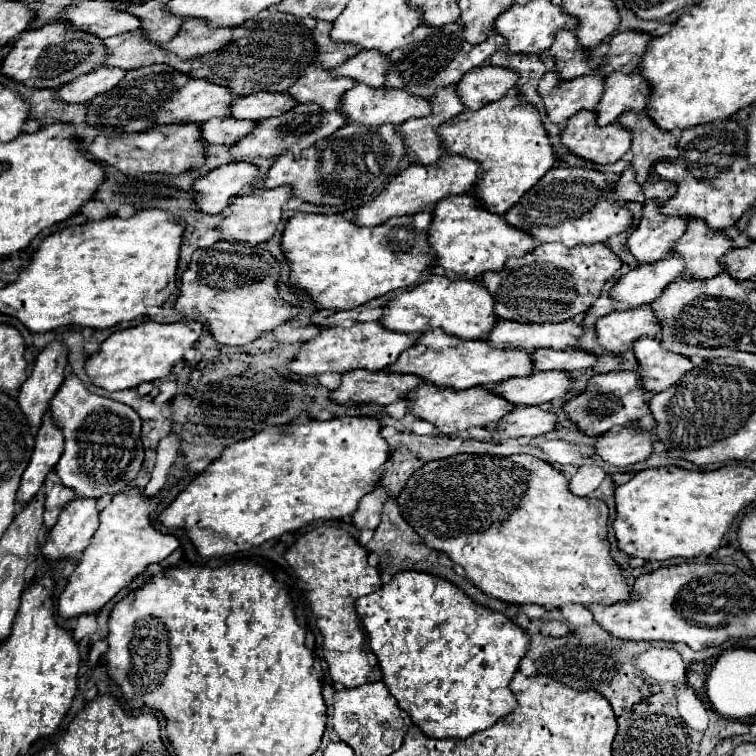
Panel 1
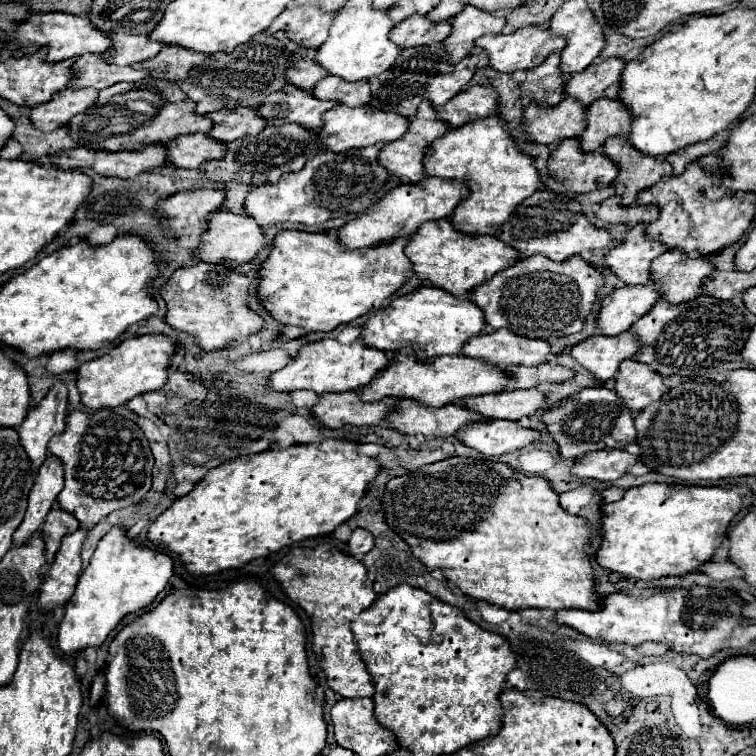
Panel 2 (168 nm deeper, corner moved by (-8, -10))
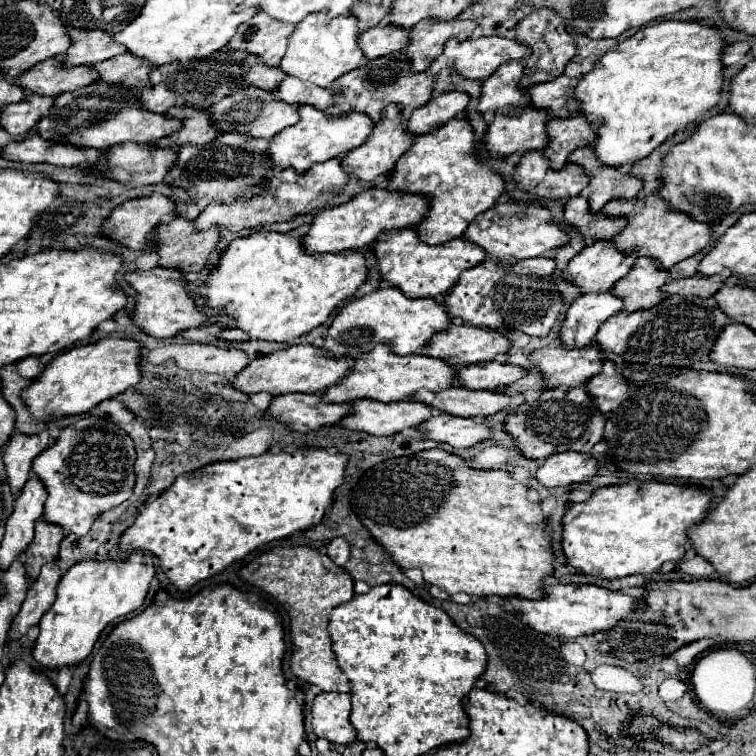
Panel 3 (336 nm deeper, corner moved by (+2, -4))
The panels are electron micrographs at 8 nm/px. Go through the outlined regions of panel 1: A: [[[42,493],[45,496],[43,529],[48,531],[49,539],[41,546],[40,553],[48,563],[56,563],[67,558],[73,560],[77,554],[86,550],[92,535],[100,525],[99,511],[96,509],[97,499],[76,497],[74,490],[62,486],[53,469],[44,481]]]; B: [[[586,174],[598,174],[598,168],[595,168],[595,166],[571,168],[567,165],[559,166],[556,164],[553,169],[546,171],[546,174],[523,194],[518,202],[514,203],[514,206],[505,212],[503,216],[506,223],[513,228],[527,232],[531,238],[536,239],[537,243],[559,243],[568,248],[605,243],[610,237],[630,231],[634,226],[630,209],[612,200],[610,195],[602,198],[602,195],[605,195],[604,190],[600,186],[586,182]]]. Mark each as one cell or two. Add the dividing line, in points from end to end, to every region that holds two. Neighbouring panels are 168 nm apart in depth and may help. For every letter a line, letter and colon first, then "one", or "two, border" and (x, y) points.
A: two, border (76, 498), (73, 498), (61, 510), (48, 532)
B: one

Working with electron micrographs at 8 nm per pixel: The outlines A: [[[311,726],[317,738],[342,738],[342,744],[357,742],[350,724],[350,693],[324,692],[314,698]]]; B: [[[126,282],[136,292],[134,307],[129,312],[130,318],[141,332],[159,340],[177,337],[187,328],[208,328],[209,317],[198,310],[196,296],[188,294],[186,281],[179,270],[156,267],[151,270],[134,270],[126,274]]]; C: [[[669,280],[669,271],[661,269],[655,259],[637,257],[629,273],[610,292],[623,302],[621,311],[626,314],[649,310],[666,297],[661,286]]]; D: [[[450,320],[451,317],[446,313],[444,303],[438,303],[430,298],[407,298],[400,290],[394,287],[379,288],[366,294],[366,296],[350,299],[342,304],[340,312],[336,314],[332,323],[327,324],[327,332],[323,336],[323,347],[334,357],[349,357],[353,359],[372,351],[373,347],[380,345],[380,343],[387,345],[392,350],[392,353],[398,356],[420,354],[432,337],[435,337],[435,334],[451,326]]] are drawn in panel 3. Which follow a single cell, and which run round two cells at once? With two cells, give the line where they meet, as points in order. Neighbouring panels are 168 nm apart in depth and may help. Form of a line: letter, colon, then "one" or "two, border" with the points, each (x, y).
A: one
B: one
C: one
D: one

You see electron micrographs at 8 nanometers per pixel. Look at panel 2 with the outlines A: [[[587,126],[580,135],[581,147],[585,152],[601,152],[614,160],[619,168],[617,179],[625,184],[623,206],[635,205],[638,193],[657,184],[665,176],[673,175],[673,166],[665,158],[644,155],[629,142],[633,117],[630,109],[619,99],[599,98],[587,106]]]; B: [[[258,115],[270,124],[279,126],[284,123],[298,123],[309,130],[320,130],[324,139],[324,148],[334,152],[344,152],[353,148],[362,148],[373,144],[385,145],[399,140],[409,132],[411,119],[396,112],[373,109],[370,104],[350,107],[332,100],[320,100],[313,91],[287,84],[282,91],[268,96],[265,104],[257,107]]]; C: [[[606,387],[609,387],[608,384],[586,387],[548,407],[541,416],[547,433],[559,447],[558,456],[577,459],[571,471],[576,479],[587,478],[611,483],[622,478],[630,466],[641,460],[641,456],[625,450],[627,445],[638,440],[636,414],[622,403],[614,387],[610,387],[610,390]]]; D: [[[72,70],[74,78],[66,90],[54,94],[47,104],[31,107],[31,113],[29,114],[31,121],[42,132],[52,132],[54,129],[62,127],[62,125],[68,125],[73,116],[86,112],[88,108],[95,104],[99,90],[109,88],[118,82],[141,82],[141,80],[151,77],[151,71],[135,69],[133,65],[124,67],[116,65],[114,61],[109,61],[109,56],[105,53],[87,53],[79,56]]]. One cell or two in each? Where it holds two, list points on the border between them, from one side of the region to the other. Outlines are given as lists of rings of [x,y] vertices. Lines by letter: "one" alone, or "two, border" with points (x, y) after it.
A: two, border (627, 138), (621, 135), (612, 135), (603, 144), (600, 151)
B: two, border (337, 103), (322, 115), (323, 124), (321, 129)
C: two, border (624, 449), (603, 447), (586, 453), (577, 459)
D: two, border (70, 87), (91, 86), (98, 91)

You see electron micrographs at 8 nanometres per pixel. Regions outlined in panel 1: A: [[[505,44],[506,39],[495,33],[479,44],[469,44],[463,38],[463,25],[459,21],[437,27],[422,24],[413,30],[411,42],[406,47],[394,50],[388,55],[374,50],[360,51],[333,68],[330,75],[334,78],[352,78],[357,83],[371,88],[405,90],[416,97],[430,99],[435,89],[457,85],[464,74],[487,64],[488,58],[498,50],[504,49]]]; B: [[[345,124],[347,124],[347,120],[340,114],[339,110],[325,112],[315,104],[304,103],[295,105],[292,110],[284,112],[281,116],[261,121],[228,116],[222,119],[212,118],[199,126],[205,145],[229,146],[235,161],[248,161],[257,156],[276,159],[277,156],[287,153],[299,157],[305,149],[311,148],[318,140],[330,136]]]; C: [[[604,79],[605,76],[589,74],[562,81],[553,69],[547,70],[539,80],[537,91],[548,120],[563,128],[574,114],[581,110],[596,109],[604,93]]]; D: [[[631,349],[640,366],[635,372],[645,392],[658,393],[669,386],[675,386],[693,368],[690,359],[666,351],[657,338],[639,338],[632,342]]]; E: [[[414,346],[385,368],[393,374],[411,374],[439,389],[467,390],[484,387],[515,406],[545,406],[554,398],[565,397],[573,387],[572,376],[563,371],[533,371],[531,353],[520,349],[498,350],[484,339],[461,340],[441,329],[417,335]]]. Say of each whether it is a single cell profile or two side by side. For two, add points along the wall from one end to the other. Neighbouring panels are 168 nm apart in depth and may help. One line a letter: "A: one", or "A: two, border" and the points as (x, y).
A: two, border (388, 55), (389, 65), (385, 70), (383, 86)
B: two, border (256, 121), (250, 131), (229, 146)
C: one
D: one
E: two, border (533, 372), (527, 376), (508, 377), (489, 389)

